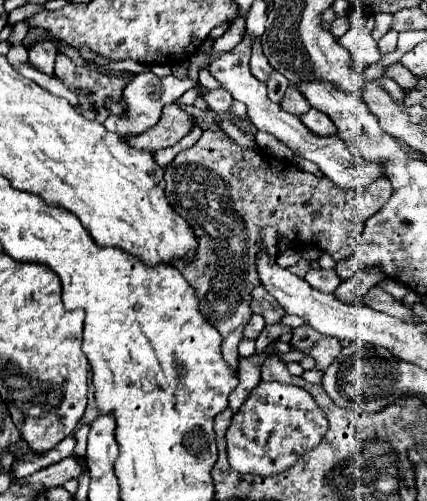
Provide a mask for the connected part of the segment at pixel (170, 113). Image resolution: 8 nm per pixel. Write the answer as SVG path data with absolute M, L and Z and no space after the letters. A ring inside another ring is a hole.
M167 104L161 112L159 122L145 130L143 134L135 134L135 136L121 136L127 140L127 144L131 144L133 148L139 150L159 150L159 148L169 148L173 146L177 140L181 140L191 128L193 128L193 118L189 114L185 114L183 110L179 110L175 104Z

